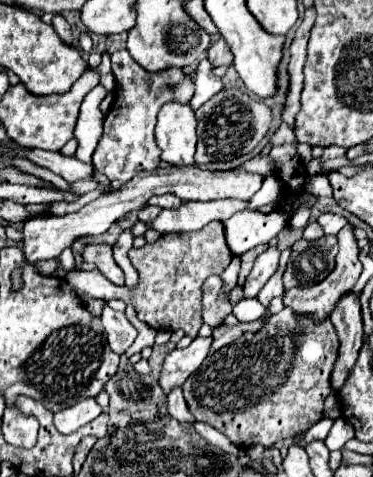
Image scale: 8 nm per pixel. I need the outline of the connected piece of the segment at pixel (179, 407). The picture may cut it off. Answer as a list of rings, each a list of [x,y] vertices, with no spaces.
[[[177,388],[175,392],[171,392],[171,396],[167,396],[167,410],[169,410],[169,414],[171,414],[175,420],[195,424],[195,418],[193,418],[193,414],[191,414],[189,408],[187,408],[187,402],[185,402],[185,398],[183,398],[181,388]]]

